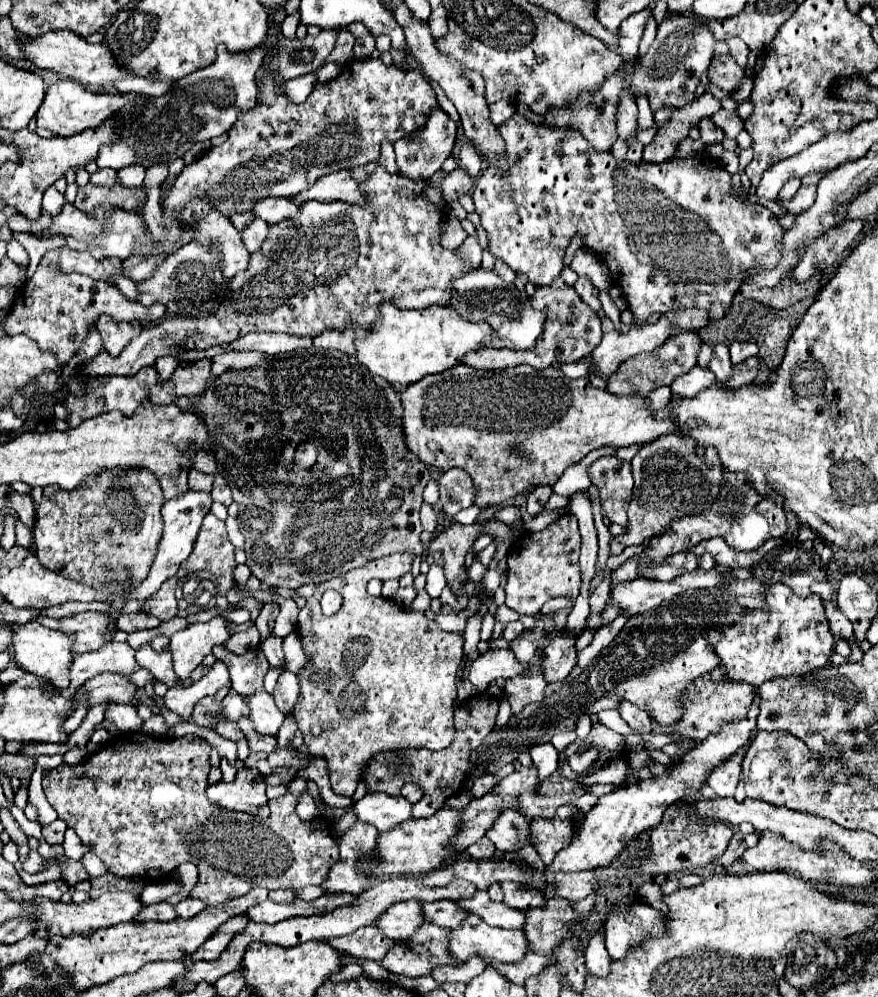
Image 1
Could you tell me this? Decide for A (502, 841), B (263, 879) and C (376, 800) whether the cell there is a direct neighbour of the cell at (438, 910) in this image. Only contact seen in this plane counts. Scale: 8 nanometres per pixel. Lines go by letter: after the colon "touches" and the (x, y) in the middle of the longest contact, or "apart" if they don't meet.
A: apart
B: apart
C: apart

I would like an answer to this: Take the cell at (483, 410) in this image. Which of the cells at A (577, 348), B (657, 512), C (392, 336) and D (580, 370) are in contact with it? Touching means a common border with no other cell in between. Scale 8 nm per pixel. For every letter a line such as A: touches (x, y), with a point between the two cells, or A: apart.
A: touches (530, 366)
B: touches (658, 437)
C: touches (430, 375)
D: touches (569, 376)

